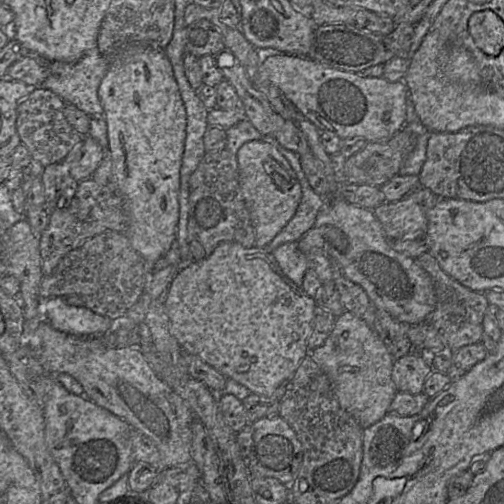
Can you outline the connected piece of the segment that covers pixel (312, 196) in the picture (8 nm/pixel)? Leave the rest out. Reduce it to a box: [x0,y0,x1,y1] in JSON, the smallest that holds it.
[265,138,329,253]

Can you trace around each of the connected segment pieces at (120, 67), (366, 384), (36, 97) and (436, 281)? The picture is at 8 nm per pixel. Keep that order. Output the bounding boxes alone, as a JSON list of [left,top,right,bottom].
[[98,46,187,263],[309,311,397,430],[16,87,83,167],[417,251,490,352]]

